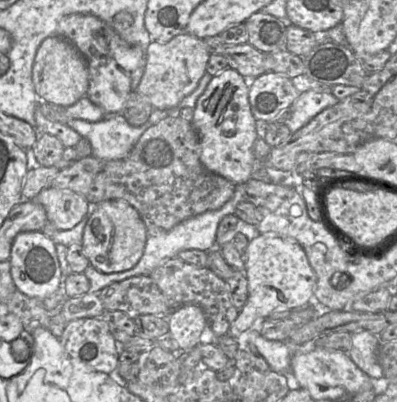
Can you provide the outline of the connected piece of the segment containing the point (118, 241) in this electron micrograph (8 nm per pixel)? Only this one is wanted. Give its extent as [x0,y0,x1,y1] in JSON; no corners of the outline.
[82,200,147,273]

